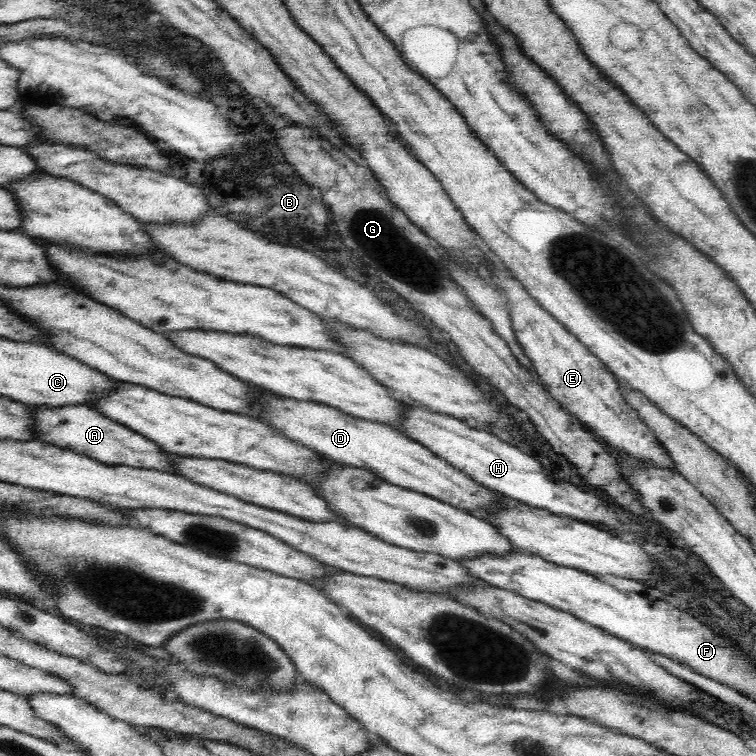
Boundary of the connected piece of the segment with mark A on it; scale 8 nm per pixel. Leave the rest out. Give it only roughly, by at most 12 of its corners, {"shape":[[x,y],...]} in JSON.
{"shape":[[32,406],[42,442],[180,476],[156,442],[87,406]]}

